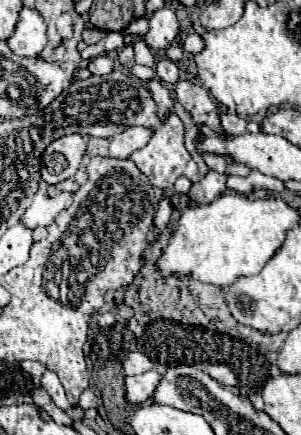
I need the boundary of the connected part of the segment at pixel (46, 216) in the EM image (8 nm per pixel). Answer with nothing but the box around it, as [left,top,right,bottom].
[22,186,72,230]

